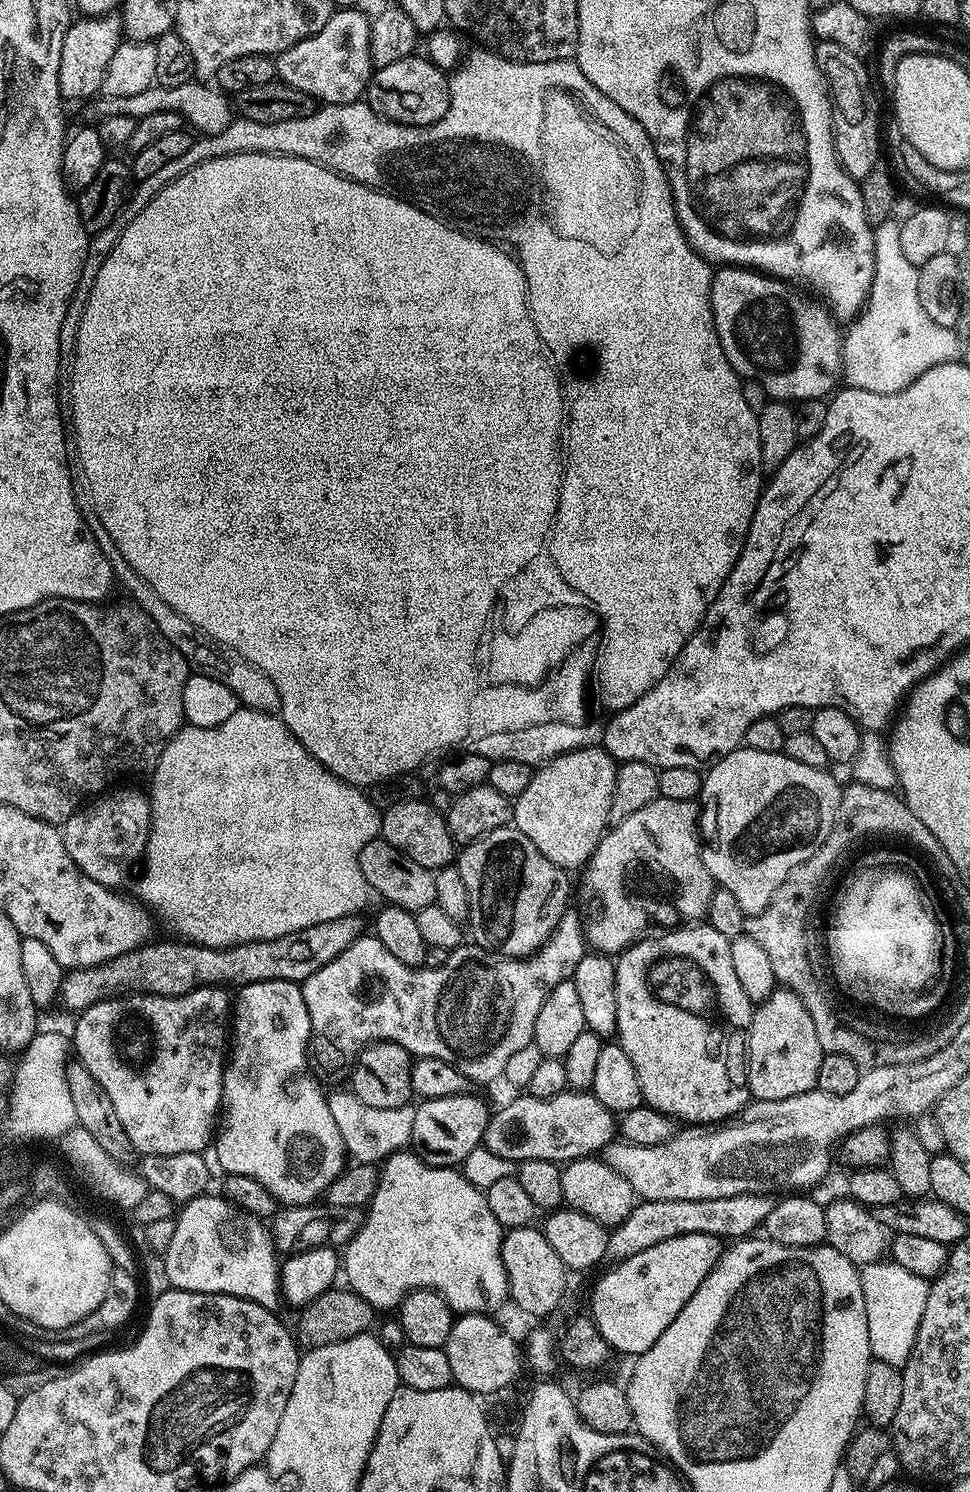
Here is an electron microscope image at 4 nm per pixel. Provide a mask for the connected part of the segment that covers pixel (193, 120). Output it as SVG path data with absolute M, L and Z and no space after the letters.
M199 82L174 86L173 88L153 86L142 90L142 94L130 94L130 98L104 96L103 98L97 99L91 107L92 106L92 112L96 115L96 118L129 116L135 121L146 118L146 114L176 112L179 114L181 121L183 121L189 129L206 136L213 136L222 130L226 130L234 118L233 101L229 99L225 93L217 90L215 87L209 86L209 88L207 88L206 85L199 84Z

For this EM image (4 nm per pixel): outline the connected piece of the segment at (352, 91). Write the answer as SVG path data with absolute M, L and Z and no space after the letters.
M356 8L333 11L318 34L290 46L290 50L275 57L276 75L294 90L313 96L321 105L355 104L368 91L374 65L368 53L372 29L369 17Z

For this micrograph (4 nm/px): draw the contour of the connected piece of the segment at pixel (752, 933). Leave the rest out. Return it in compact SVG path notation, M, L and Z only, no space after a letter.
M782 882L778 890L774 890L774 898L762 910L762 914L749 916L744 921L744 935L754 938L762 951L770 958L774 978L781 989L793 992L806 1006L814 1031L818 1033L818 1042L825 1054L836 1054L856 1064L861 1070L872 1068L872 1048L860 1040L860 1036L852 1036L852 1032L844 1032L844 1028L836 1028L836 1020L828 1016L828 1008L824 1008L824 1000L820 1000L820 992L816 992L816 984L812 984L812 976L808 976L808 964L804 964L804 944L800 944L800 927L808 924L810 909L802 904L794 904L794 884Z

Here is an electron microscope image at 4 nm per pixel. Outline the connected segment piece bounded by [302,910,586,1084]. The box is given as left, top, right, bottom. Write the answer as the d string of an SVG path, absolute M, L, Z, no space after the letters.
M572 910L565 912L564 917L558 922L556 929L552 931L552 936L548 942L539 951L530 956L525 958L499 956L496 952L488 952L484 948L479 948L474 942L468 942L459 948L453 948L448 953L448 961L441 968L425 968L423 966L411 968L402 962L398 962L398 958L394 958L394 954L390 954L390 950L386 950L386 946L382 946L382 942L377 940L375 935L365 934L361 936L360 939L354 941L346 950L342 950L342 954L338 958L334 958L334 962L322 966L322 970L310 974L310 978L302 981L304 1001L308 1007L308 1013L312 1019L312 1027L314 1029L314 1035L308 1042L307 1051L311 1071L317 1077L325 1076L326 1079L332 1080L339 1072L345 1071L344 1073L347 1073L353 1067L354 1061L359 1057L360 1053L369 1044L387 1042L405 1046L420 1044L420 1050L418 1050L420 1056L429 1056L430 1058L438 1058L442 1062L450 1062L461 1074L468 1077L469 1081L476 1083L477 1080L480 1084L488 1084L491 1080L496 1079L499 1081L504 1075L506 1061L517 1050L522 1050L522 1046L533 1043L534 1022L538 1022L538 1010L542 1010L542 1002L546 1002L550 990L554 986L558 986L558 982L570 980L574 974L574 970L578 970L578 962L582 962L582 958L586 954L586 941L582 929L582 922L580 918L576 918L574 912Z

